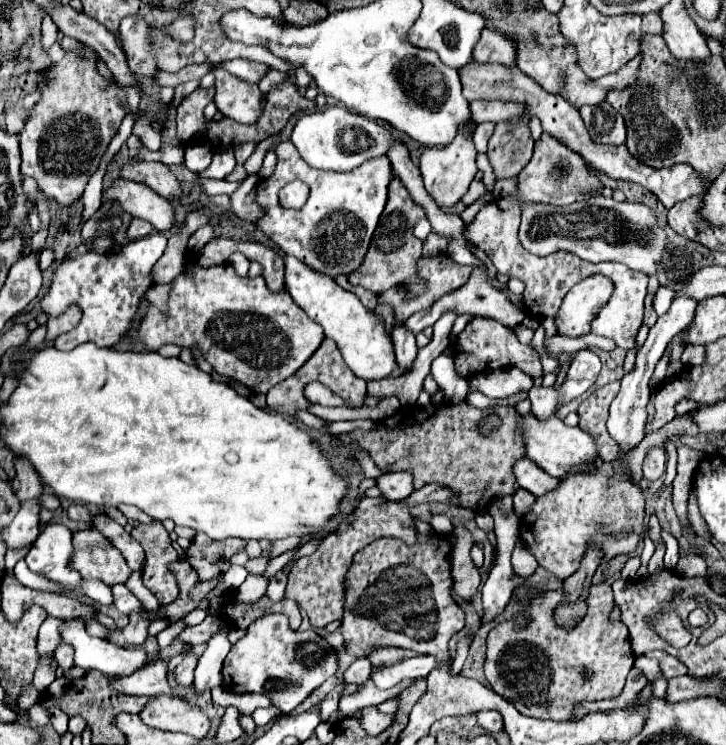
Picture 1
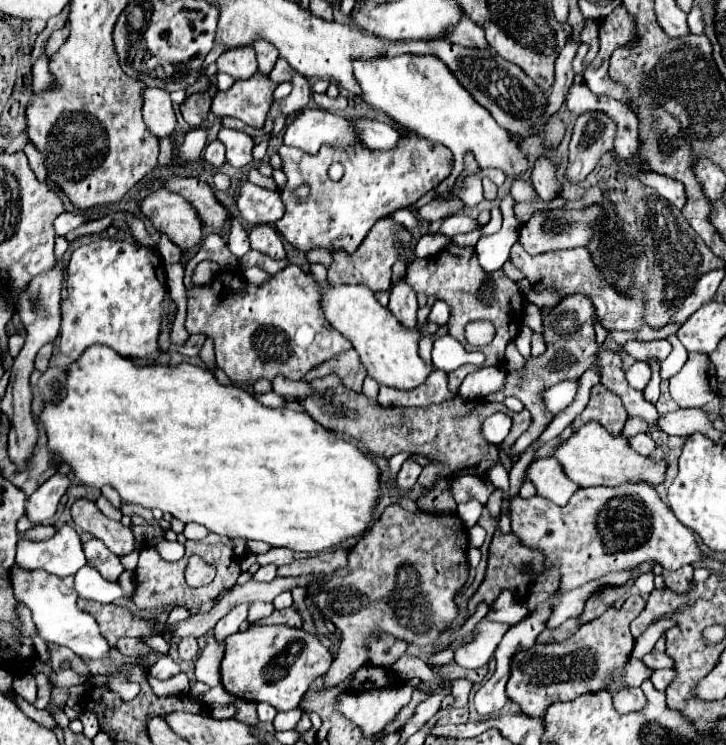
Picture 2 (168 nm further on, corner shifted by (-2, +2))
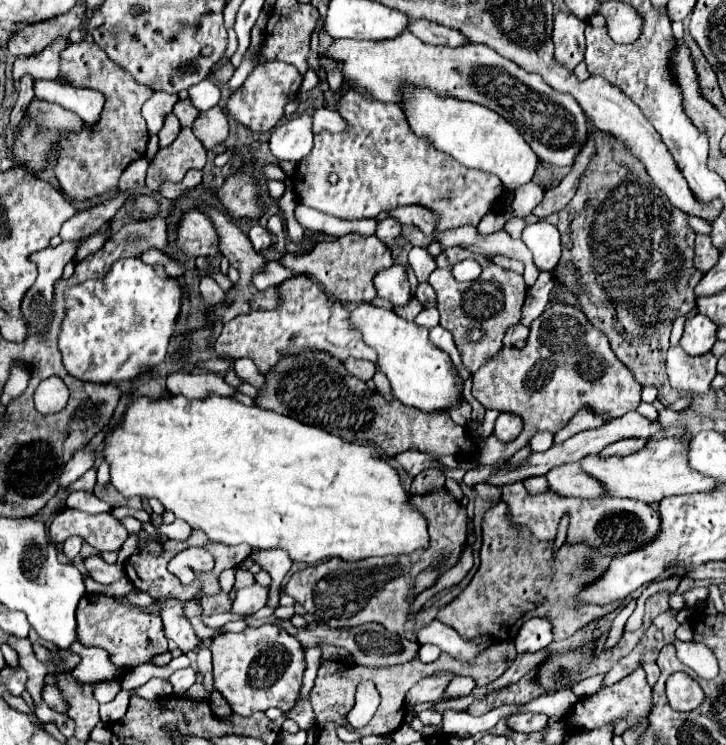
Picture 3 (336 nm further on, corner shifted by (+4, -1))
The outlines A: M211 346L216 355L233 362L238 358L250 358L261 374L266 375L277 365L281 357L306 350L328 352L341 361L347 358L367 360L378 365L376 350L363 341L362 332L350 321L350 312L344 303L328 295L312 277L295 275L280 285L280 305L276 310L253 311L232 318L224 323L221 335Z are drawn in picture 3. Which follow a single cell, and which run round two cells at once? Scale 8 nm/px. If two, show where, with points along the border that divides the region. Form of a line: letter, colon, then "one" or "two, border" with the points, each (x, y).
A: one

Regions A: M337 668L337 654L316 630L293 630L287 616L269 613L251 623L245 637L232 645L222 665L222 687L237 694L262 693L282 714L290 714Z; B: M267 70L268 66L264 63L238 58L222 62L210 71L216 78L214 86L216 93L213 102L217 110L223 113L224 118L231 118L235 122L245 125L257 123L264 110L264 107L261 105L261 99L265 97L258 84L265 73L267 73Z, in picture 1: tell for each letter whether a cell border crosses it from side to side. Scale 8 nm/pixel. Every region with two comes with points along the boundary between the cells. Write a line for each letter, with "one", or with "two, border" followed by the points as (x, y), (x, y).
A: one
B: two, border (217, 66), (221, 66), (244, 80), (257, 84)

